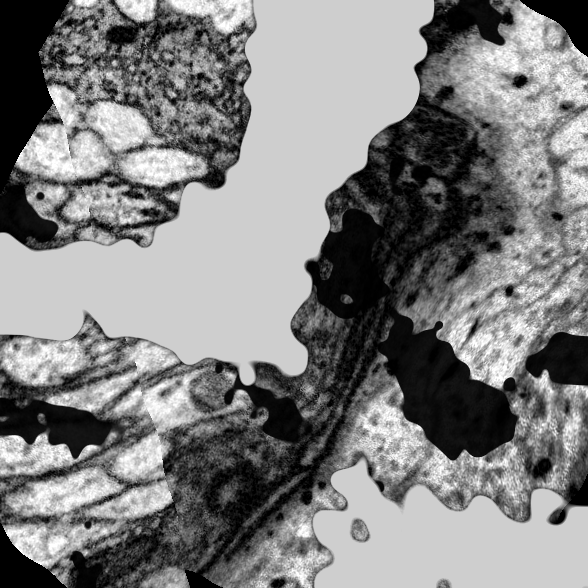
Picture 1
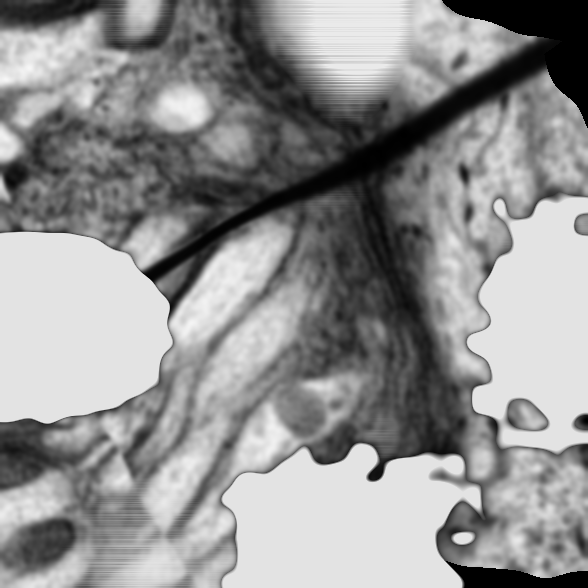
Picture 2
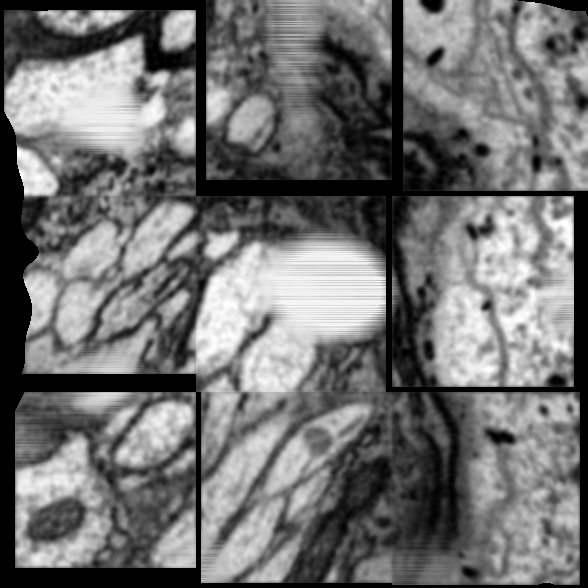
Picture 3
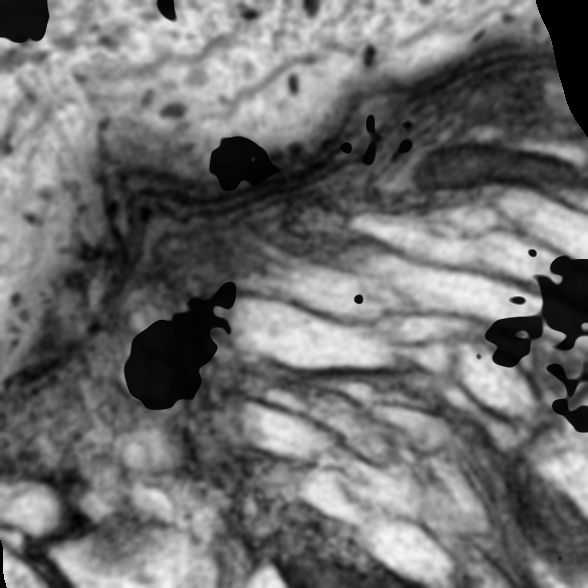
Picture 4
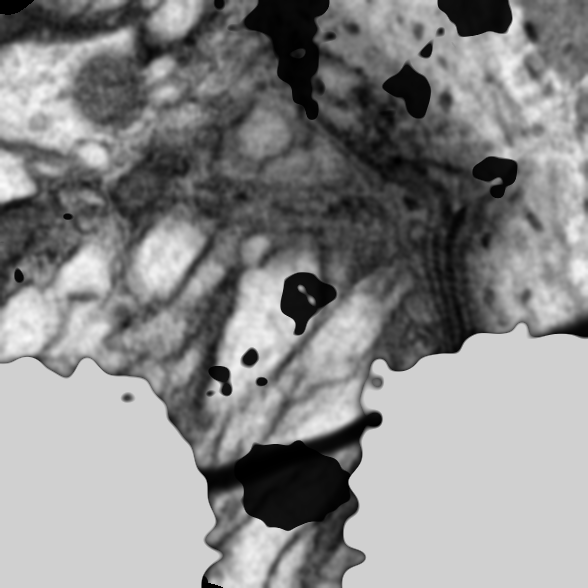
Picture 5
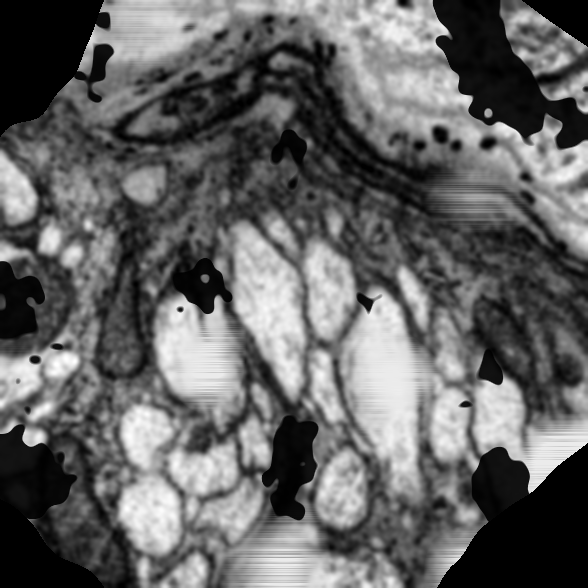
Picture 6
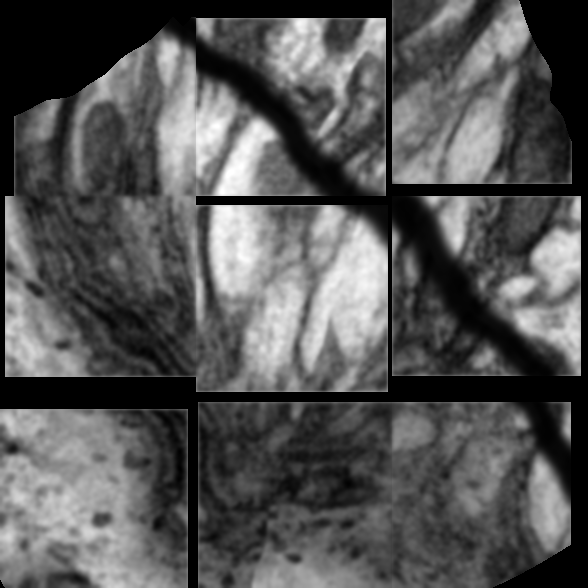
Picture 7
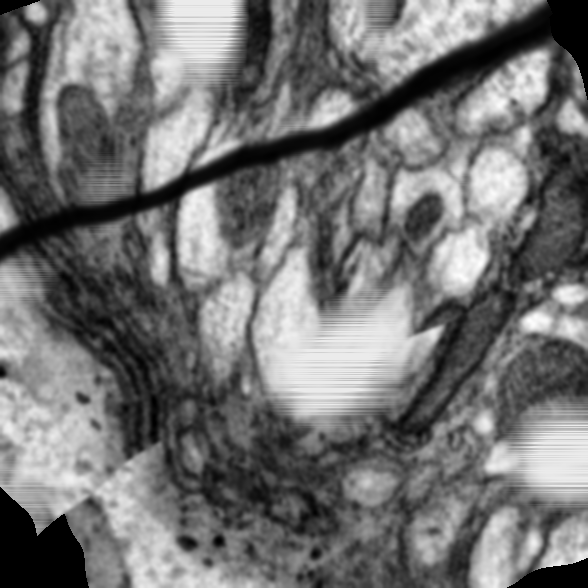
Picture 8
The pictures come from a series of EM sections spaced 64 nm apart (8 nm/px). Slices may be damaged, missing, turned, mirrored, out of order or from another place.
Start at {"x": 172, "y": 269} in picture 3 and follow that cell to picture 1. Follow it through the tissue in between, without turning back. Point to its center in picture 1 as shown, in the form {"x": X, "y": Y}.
{"x": 113, "y": 203}

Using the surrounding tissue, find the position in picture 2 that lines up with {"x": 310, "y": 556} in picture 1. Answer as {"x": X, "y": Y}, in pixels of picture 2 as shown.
{"x": 502, "y": 484}

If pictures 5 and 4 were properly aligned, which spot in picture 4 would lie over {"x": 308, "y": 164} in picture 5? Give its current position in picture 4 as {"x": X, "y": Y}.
{"x": 140, "y": 312}

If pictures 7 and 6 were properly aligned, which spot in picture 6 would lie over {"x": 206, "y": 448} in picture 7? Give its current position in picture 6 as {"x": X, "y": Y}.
{"x": 330, "y": 132}

